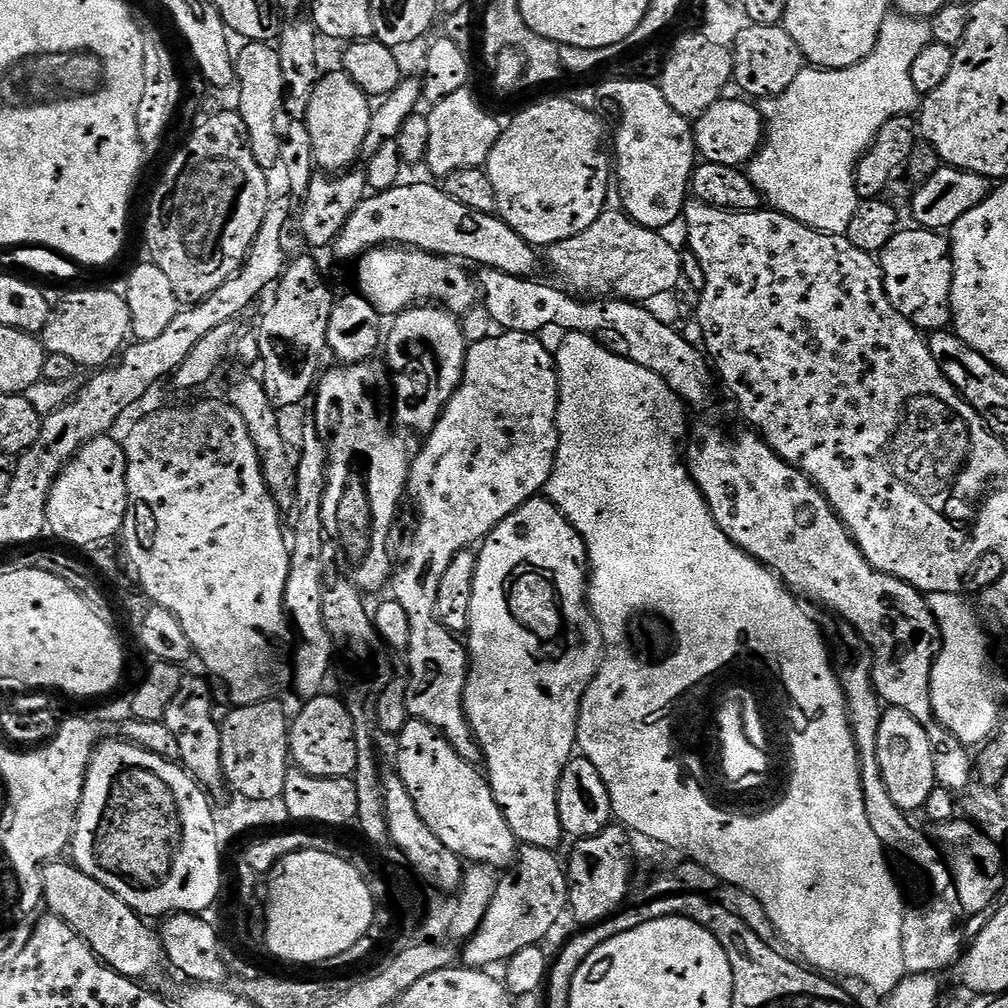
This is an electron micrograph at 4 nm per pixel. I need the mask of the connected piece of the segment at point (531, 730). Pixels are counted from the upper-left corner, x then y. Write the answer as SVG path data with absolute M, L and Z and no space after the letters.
M547 498L527 500L521 508L514 510L514 514L507 516L482 541L482 547L479 549L476 558L474 594L470 598L470 626L466 633L470 667L468 669L468 685L464 687L464 712L468 715L468 725L472 728L472 735L480 743L483 763L488 763L488 768L486 767L488 785L492 787L494 798L504 812L510 830L516 835L516 839L521 845L529 844L539 848L555 849L560 836L565 835L564 827L560 824L556 795L562 778L562 770L572 759L574 749L577 747L576 723L580 713L580 703L584 697L584 691L596 677L596 669L600 667L604 651L604 639L600 633L600 623L594 618L592 607L588 605L589 580L588 551L583 538L578 534L578 530L574 530L571 522Z

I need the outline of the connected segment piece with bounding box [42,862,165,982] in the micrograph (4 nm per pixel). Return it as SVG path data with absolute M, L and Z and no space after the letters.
M49 862L44 865L44 899L48 904L47 911L51 915L62 918L71 928L92 947L99 960L118 974L129 976L140 982L151 972L160 968L160 960L165 959L164 946L159 935L147 928L145 917L135 912L129 904L122 902L102 882L94 882L84 871L77 868L75 863Z

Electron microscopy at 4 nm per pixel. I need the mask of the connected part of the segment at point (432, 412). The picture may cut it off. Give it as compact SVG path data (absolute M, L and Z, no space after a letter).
M413 306L399 313L386 332L388 364L396 375L396 416L416 432L431 433L440 421L444 408L464 381L464 359L468 356L470 340L464 337L464 328L457 317L443 306Z

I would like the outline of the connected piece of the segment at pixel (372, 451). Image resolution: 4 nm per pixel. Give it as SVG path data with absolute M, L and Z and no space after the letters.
M353 364L351 366L335 366L336 368L332 368L323 373L319 377L318 380L318 391L315 393L314 401L316 400L316 424L314 424L315 431L319 432L320 439L324 441L326 445L326 451L328 454L328 485L326 486L326 490L324 491L324 497L322 498L322 522L324 523L325 529L332 530L337 527L337 518L338 518L338 506L339 500L343 496L345 479L349 475L350 468L348 468L348 463L351 462L352 456L364 456L364 460L368 463L368 472L366 471L366 479L368 485L368 494L369 498L372 500L372 532L371 532L371 553L370 553L370 562L364 562L356 568L357 572L354 572L354 579L357 584L360 585L361 589L369 590L368 588L376 588L379 584L387 585L390 580L390 573L393 571L394 563L392 564L392 560L394 561L393 553L390 551L390 541L393 539L392 536L392 527L396 524L396 511L400 508L400 499L403 498L404 492L406 496L406 489L409 487L408 483L408 473L410 471L410 452L408 456L408 444L403 440L400 436L395 436L394 433L391 432L390 429L384 425L384 420L380 417L380 412L376 409L376 404L372 401L372 396L368 393L368 372L367 367L364 364Z

